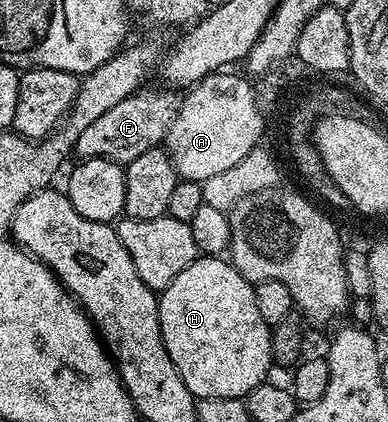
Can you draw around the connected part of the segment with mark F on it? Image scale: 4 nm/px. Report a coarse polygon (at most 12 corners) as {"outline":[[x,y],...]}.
{"outline":[[144,89],[77,136],[74,157],[126,164],[166,139],[174,89]]}

